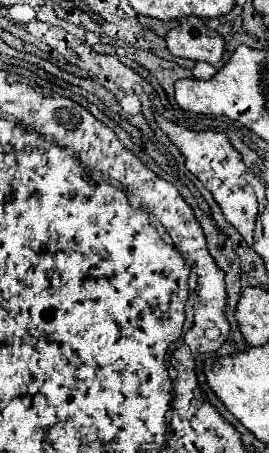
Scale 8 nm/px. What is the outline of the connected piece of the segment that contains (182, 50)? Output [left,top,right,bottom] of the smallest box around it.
[165,16,223,68]

